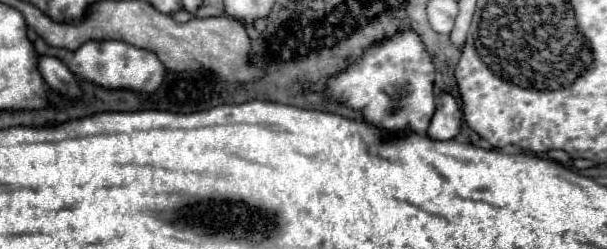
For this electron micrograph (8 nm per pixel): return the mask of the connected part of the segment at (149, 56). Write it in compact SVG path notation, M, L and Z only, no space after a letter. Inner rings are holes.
M116 40L86 42L74 52L68 68L82 80L90 80L92 84L98 84L106 90L126 88L132 92L156 92L166 78L166 66L158 60L158 56L154 56L154 52L142 52L142 48L134 48Z

